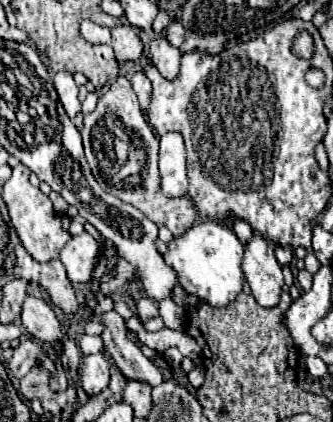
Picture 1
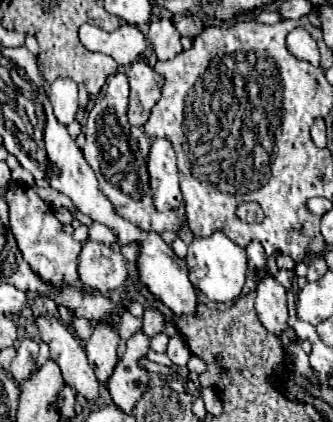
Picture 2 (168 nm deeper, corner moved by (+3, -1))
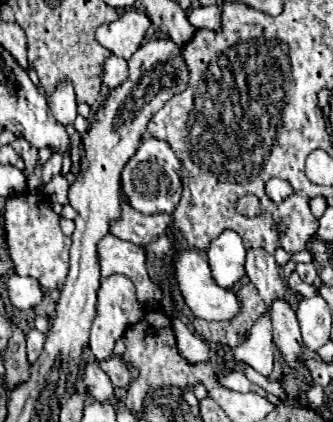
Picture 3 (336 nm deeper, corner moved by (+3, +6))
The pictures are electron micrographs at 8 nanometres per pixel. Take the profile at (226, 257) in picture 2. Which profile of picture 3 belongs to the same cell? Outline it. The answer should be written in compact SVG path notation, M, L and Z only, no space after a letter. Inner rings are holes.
M226 230L218 238L214 238L206 250L208 264L212 270L212 280L222 288L232 288L246 272L244 272L244 256L246 248L242 238Z

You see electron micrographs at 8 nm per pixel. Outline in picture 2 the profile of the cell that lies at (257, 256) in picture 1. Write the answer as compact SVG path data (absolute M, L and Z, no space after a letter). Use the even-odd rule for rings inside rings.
M264 275L256 285L256 293L256 313L262 325L274 335L282 335L288 327L286 289L272 275Z

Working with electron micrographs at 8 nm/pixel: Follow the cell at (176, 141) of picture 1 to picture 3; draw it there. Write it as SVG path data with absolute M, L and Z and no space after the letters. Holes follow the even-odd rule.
M160 138L144 140L140 148L136 150L136 154L128 160L128 164L122 170L122 194L128 196L128 202L138 212L172 214L182 194L182 182L180 182L178 172L180 172L180 160L176 158L174 150L170 148L166 140L160 140Z

